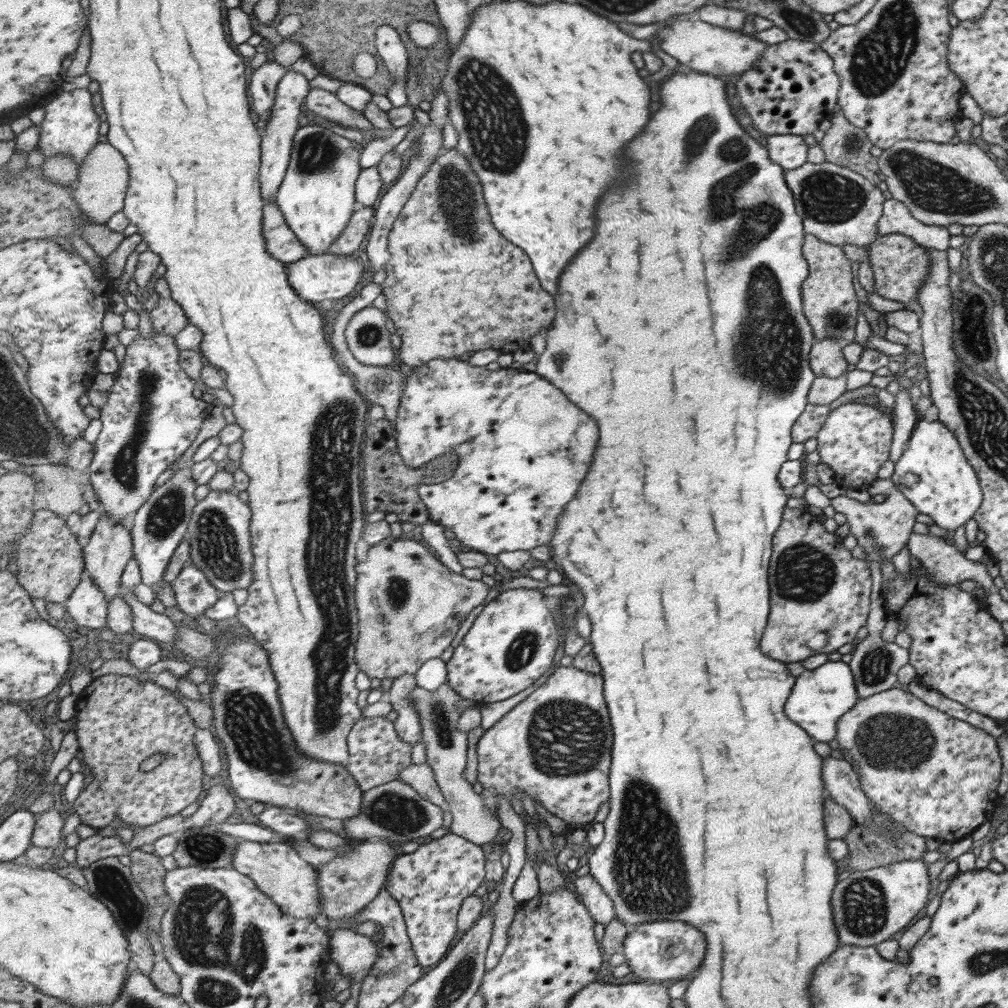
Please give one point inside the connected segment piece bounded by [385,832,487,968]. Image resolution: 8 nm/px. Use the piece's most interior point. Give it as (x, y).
(431, 883)

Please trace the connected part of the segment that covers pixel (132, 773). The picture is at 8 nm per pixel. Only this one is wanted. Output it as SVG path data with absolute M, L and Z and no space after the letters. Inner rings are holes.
M107 674L94 679L89 688L86 688L79 694L75 706L75 718L77 720L76 734L80 744L80 750L83 754L83 760L92 773L92 781L85 787L73 803L73 811L80 816L82 822L86 825L98 828L107 828L109 824L113 824L115 820L121 820L130 826L139 826L141 828L166 821L169 817L177 817L179 812L183 812L189 804L193 804L203 793L203 776L205 776L204 764L200 757L199 751L195 746L195 732L197 732L197 724L194 723L193 717L188 711L188 706L181 704L177 698L173 696L171 690L155 684L153 677L147 681L137 680L137 676ZM153 754L166 754L165 759L150 771L141 770L141 764L153 756Z

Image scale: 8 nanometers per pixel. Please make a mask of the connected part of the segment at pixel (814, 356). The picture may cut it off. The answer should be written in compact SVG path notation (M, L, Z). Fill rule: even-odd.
M821 338L811 345L808 365L815 376L838 379L847 370L847 363L841 354L840 340Z

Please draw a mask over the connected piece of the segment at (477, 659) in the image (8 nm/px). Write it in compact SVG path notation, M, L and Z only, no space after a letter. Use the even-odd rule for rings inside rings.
M519 588L503 591L483 608L469 632L455 648L451 661L447 663L448 682L461 696L473 699L478 705L501 702L511 696L517 696L525 688L533 686L543 674L547 674L547 670L551 670L555 662L557 650L559 628L541 590Z

